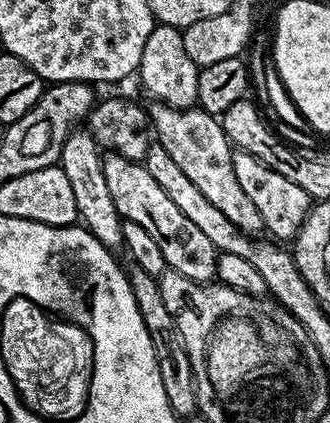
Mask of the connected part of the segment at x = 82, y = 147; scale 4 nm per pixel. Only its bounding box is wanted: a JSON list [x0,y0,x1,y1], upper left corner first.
[58,129,124,253]

